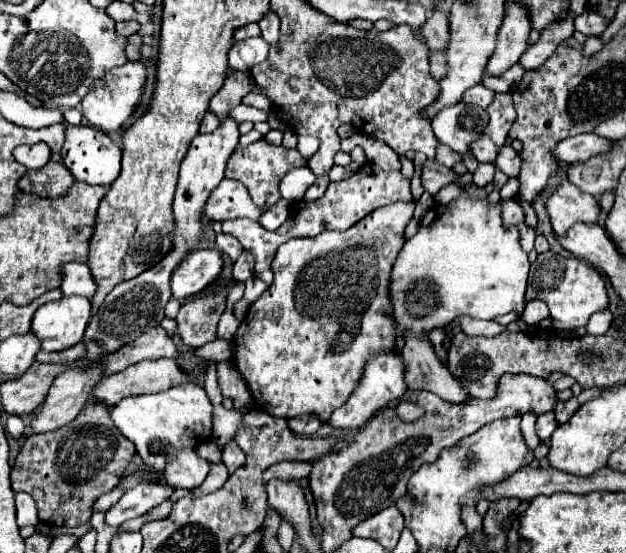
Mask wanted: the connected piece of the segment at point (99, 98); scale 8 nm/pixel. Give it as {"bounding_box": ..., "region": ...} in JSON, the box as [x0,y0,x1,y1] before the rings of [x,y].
{"bounding_box":[82,62,146,132],"region":[[[126,62],[124,66],[118,66],[116,70],[108,70],[92,90],[82,98],[82,114],[90,122],[90,126],[102,130],[102,132],[114,132],[118,130],[128,116],[132,116],[136,102],[142,96],[142,86],[146,80],[146,66],[142,62]]]}

